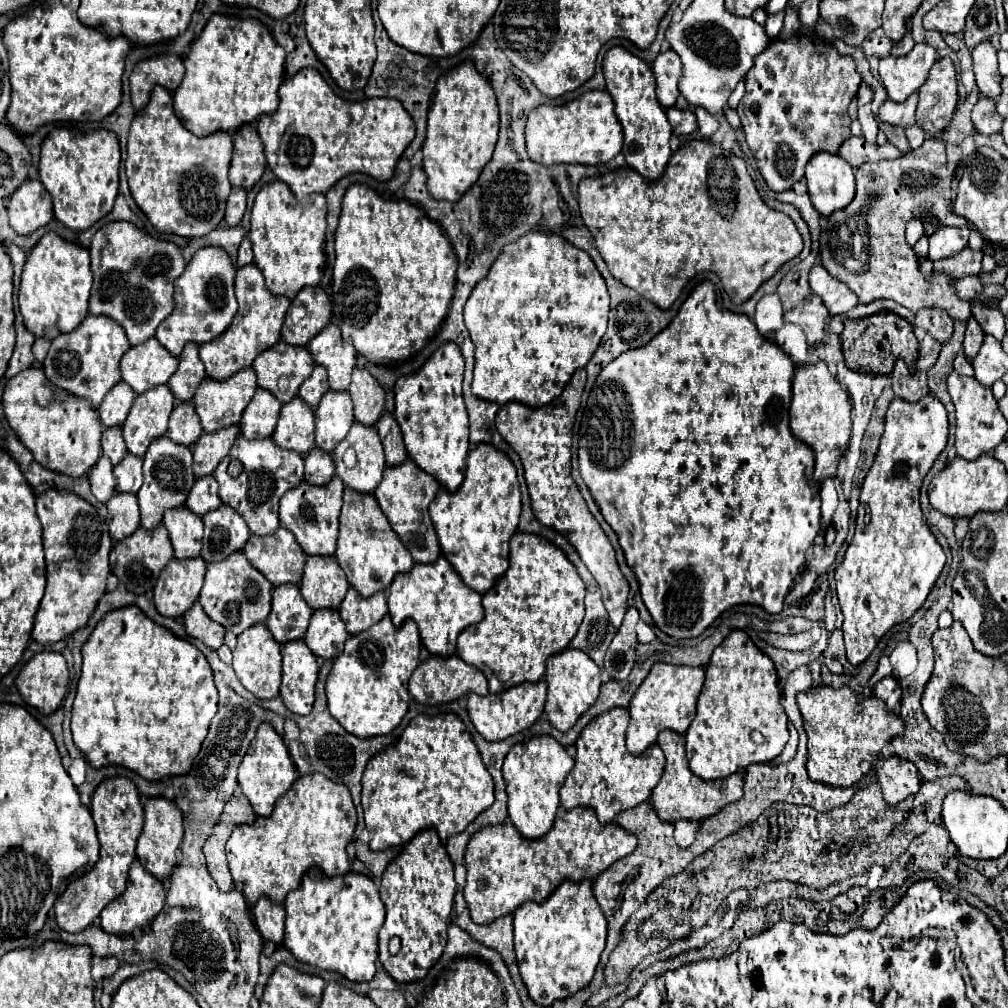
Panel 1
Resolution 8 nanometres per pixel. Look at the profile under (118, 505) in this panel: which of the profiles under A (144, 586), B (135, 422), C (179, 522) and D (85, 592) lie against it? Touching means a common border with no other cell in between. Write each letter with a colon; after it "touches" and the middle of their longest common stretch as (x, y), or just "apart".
A: touches (128, 536)
B: apart
C: apart
D: touches (107, 529)

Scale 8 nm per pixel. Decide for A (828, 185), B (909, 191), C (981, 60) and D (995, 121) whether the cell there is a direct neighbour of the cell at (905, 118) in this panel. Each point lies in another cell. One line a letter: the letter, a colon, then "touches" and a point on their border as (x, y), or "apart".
A: apart
B: apart
C: apart
D: apart

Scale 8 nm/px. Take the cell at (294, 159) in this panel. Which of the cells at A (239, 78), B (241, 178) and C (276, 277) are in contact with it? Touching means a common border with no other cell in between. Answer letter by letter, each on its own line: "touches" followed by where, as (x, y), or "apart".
A: touches (278, 103)
B: touches (263, 145)
C: touches (294, 194)

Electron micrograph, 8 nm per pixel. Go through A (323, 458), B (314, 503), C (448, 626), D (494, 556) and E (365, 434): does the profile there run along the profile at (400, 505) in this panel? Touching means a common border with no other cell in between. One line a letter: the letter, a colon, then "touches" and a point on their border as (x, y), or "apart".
A: apart
B: apart
C: touches (428, 562)
D: touches (432, 522)
E: touches (380, 480)

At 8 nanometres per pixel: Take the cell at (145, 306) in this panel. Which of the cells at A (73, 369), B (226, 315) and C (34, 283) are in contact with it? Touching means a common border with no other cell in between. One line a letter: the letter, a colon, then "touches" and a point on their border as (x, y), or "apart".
A: touches (115, 322)
B: touches (174, 300)
C: touches (92, 281)

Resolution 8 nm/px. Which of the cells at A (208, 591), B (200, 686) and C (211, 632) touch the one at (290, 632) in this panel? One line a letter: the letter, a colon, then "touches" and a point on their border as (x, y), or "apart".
A: touches (270, 605)
B: apart
C: apart

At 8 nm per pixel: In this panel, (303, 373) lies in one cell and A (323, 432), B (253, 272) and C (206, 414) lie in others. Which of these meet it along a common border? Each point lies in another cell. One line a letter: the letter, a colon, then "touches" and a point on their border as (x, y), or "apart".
A: apart
B: touches (264, 350)
C: touches (255, 376)

